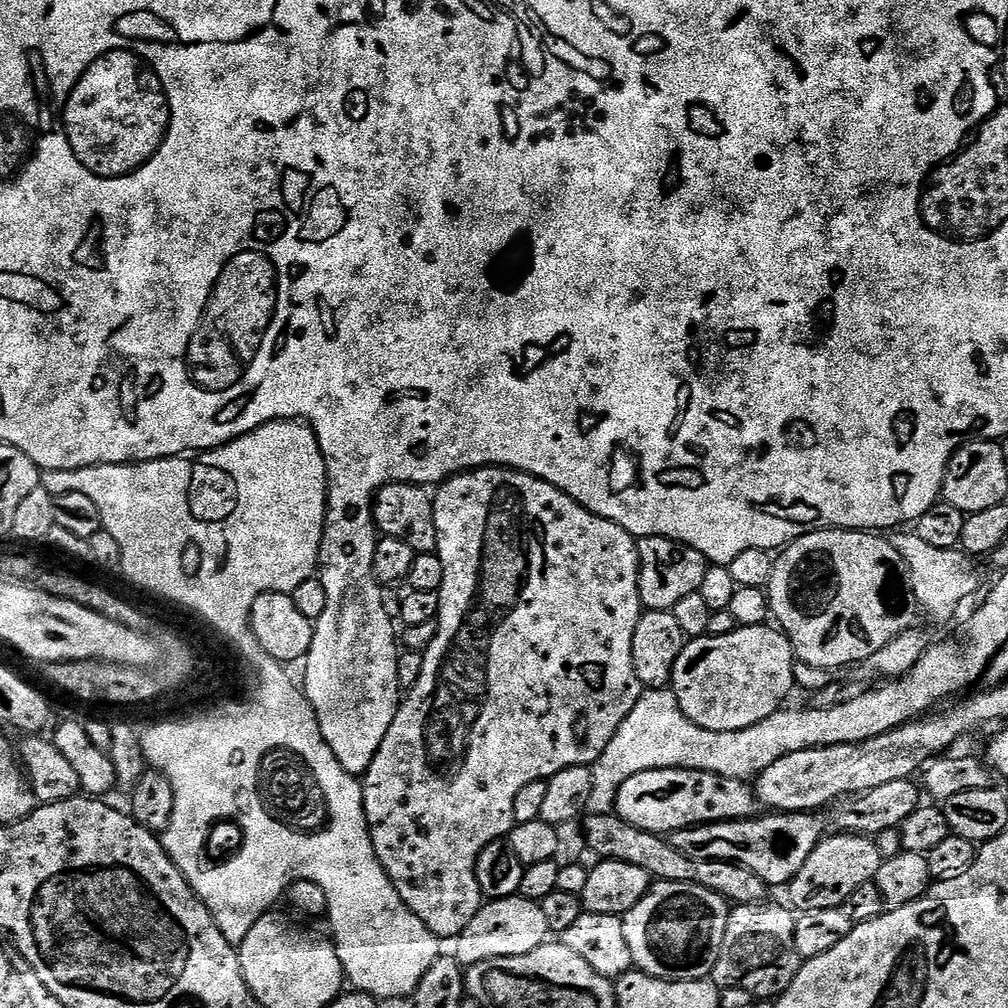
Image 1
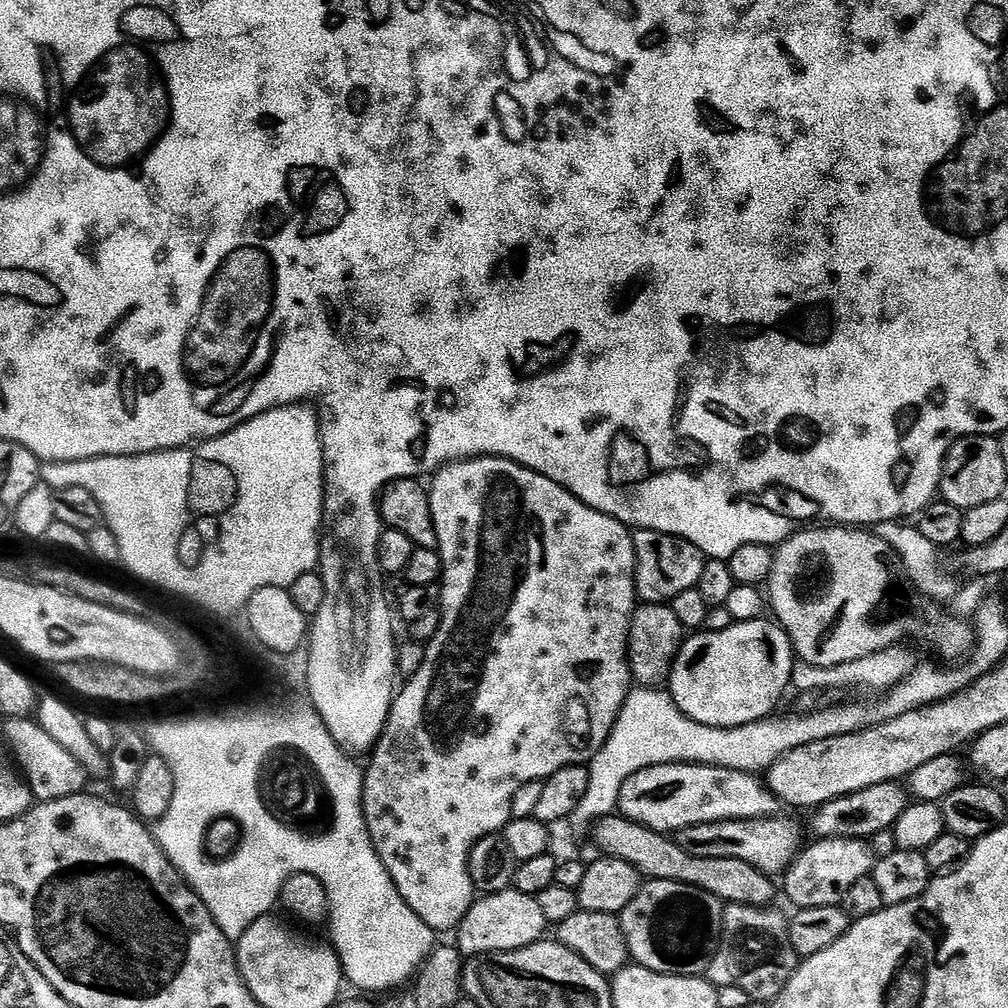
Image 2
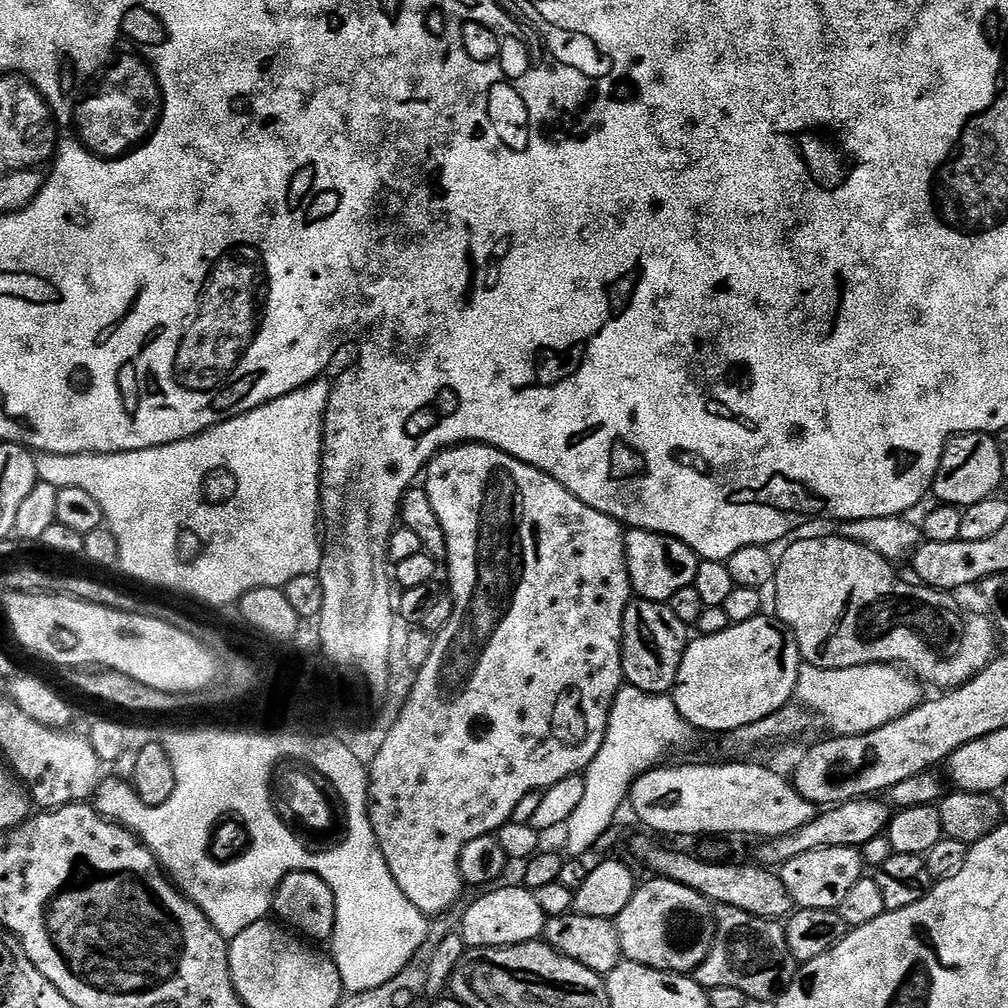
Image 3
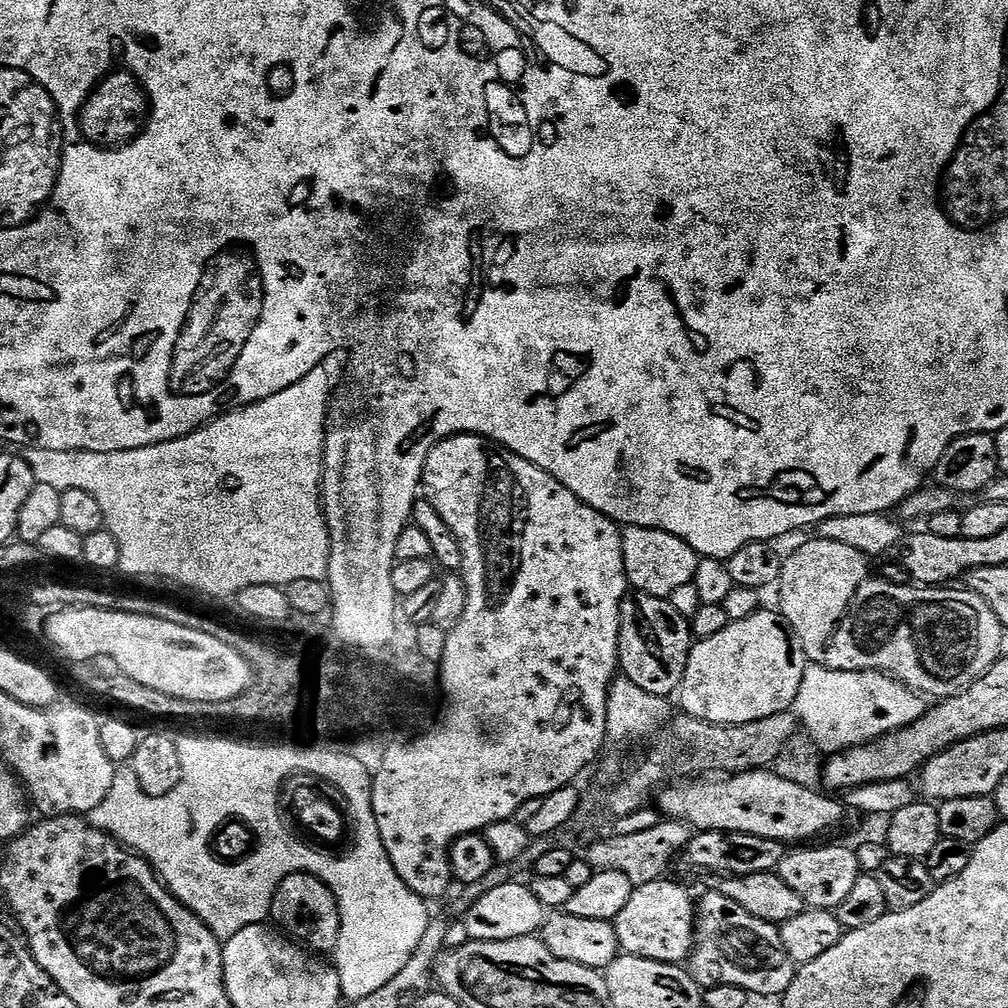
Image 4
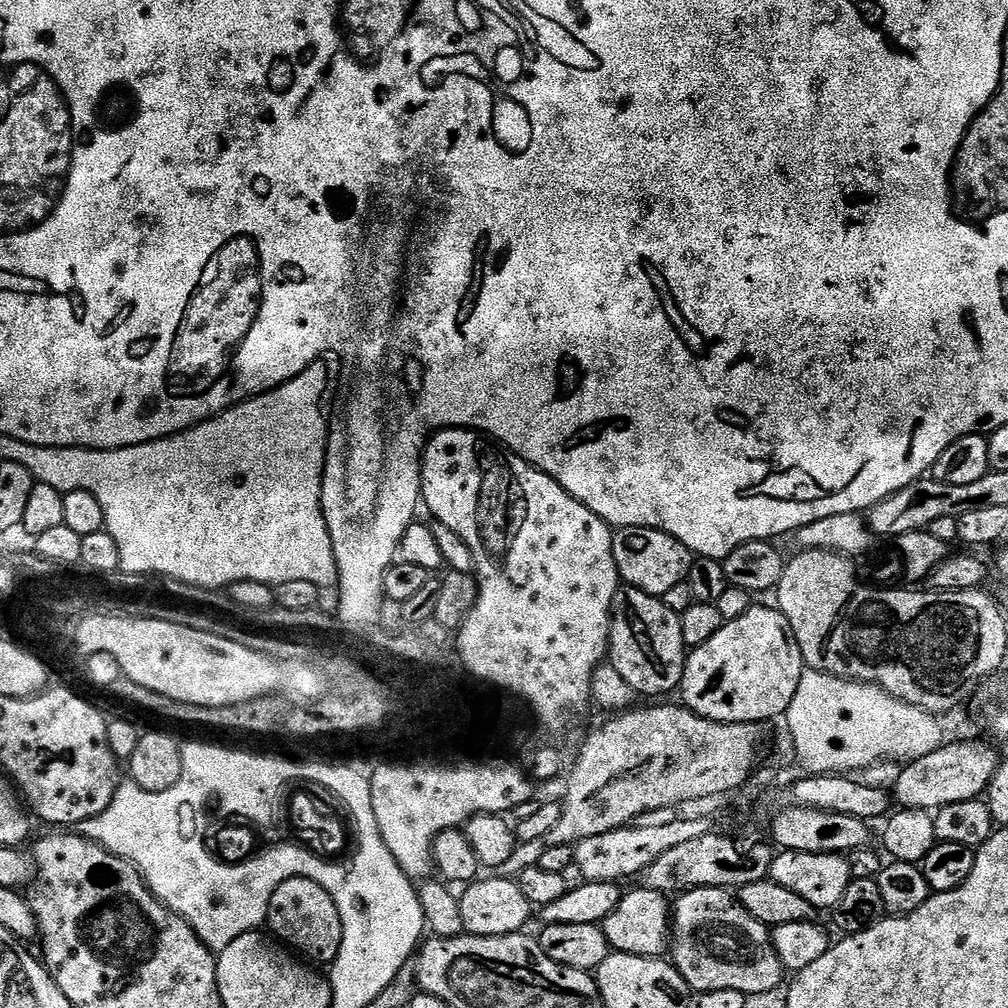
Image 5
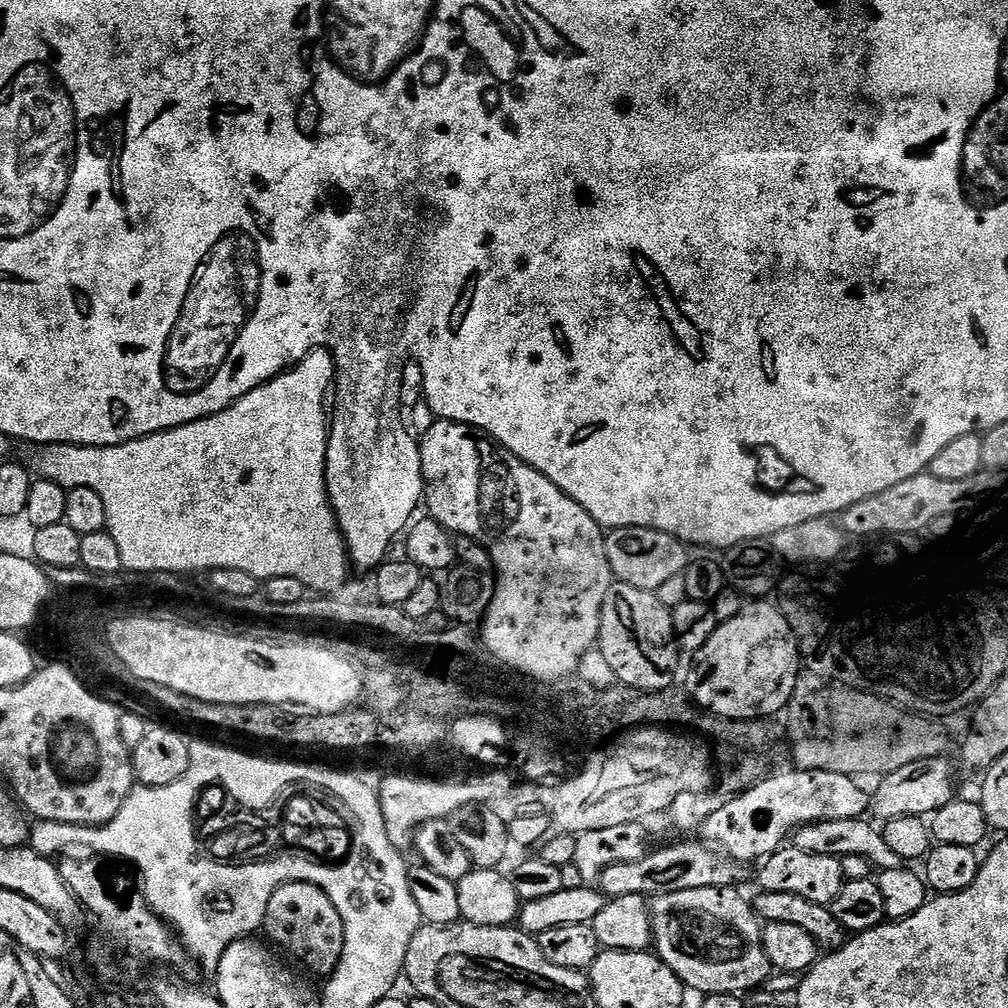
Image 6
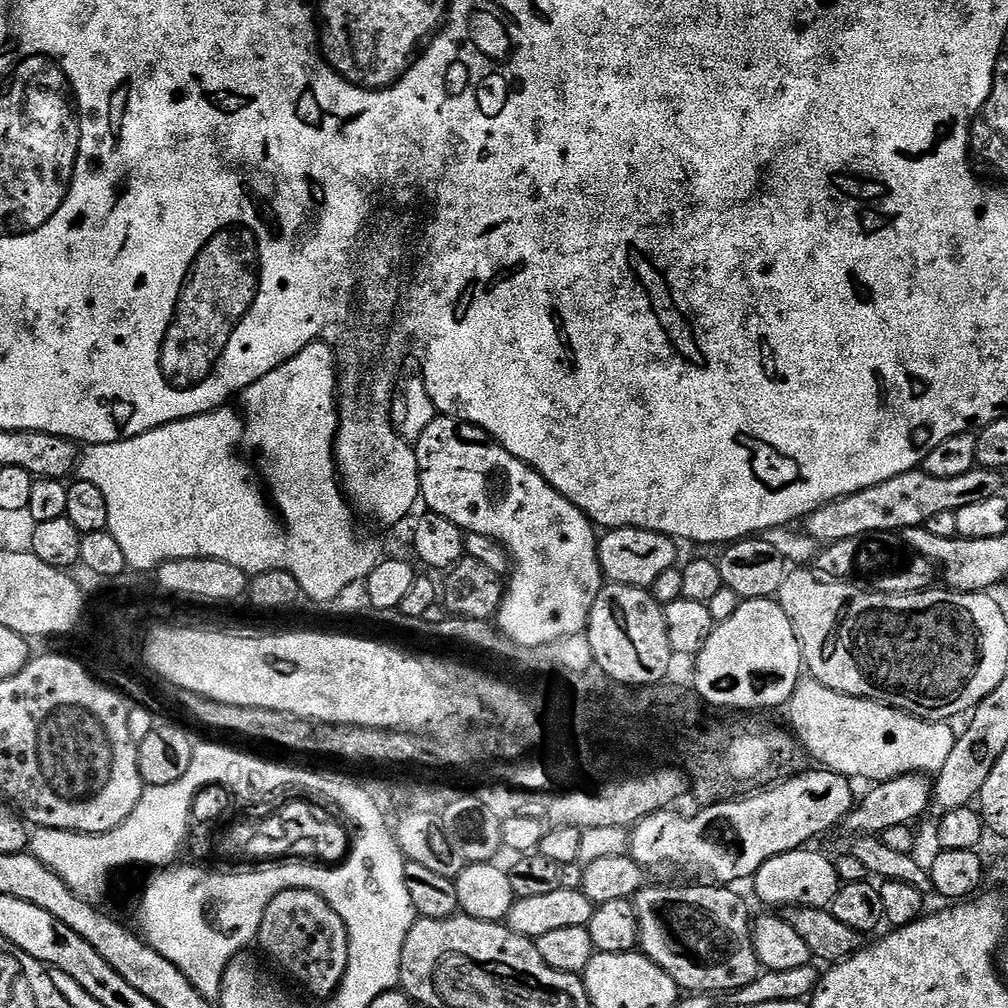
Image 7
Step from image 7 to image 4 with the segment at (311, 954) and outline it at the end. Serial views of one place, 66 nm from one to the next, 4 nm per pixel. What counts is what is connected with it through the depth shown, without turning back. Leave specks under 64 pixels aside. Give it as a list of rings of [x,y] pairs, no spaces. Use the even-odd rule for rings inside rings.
[[[295,872],[293,876],[287,876],[272,895],[270,920],[285,937],[303,946],[309,953],[332,954],[336,951],[340,937],[340,907],[336,905],[332,891],[316,876],[309,876],[307,872]]]

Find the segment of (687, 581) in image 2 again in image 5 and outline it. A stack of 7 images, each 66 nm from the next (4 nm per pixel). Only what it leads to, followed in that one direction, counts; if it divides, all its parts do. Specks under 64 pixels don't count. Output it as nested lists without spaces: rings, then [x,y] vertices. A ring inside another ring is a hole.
[[[621,528],[613,531],[612,545],[614,546],[614,562],[620,571],[621,581],[627,587],[637,588],[651,596],[664,597],[666,590],[671,590],[673,586],[685,583],[688,579],[688,571],[692,569],[694,554],[678,538],[666,534],[662,530],[653,528]]]

